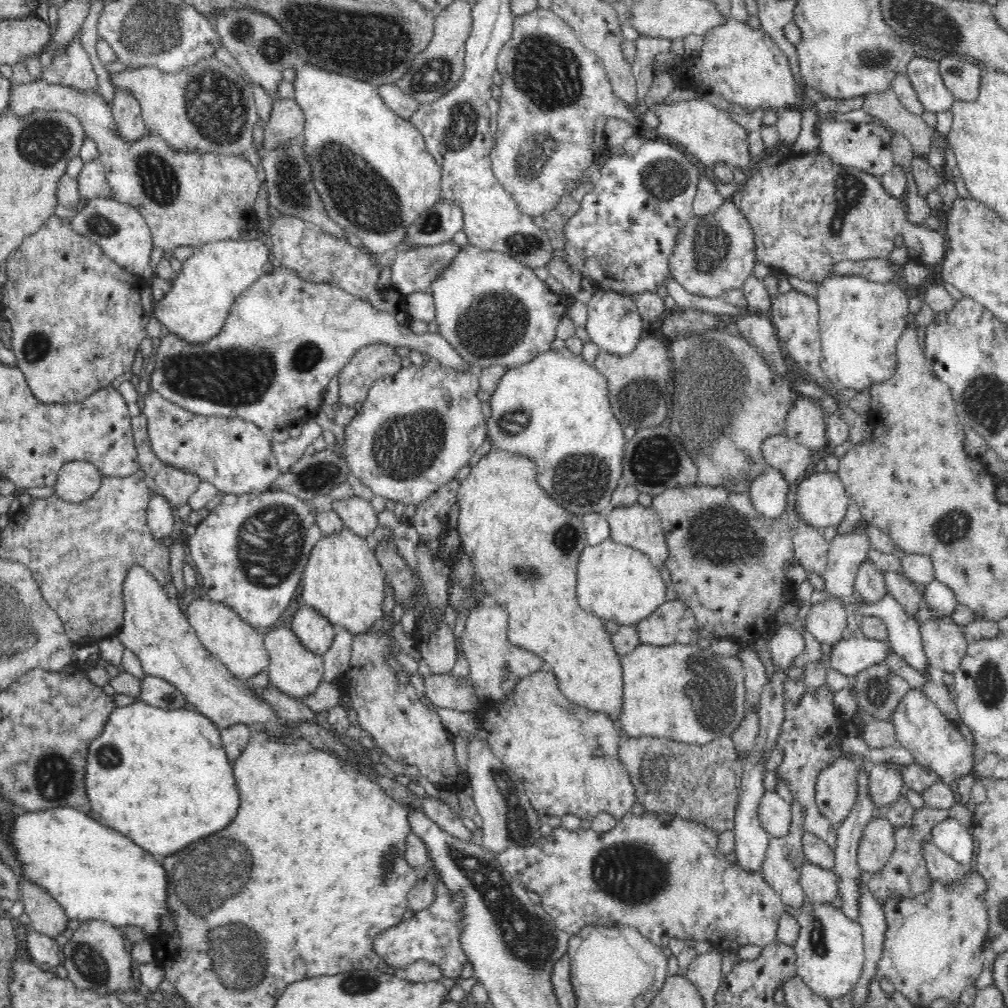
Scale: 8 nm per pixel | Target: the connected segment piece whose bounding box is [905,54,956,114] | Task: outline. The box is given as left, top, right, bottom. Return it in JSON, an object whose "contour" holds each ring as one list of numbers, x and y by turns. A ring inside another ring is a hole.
{"contour":[[919,54,907,64,905,74,926,111,936,114,951,111,956,101,946,83,942,81,940,62]]}

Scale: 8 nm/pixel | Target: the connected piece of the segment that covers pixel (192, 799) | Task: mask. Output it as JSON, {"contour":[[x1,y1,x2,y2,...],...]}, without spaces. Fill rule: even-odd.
{"contour":[[136,700,125,707,114,707,108,718,104,729,89,742,84,764,91,812,100,814,106,826,136,842,161,862,162,856,170,856,180,848,201,845,196,844,196,840,203,842,204,836,218,832,236,816,236,804,240,804,240,800,236,800,232,762,221,742,221,730,207,716,195,710,156,708]]}

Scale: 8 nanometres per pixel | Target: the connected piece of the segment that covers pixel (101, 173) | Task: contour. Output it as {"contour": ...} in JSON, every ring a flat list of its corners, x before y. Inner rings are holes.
{"contour":[[101,160,84,162,76,182,78,183,79,202,88,198,113,198,111,188,105,177,105,168]]}

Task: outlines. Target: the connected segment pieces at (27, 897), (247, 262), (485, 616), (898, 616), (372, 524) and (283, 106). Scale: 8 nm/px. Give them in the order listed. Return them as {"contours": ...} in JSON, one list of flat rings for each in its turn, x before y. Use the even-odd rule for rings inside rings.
{"contours":[[[25,878,19,880,22,888,21,899,24,902,25,913,29,916,31,930,41,935,56,938,62,930,67,928,69,922,64,909,52,895,47,894,43,888,33,886]],[[264,234,253,240,220,240,196,247,172,284,172,290,154,306,154,316,177,338,200,345,215,337,223,327,229,309,240,293,270,264,270,245]],[[482,604,467,614,461,642,469,664,469,682,482,700,497,700,504,697,522,677,547,669,544,659,508,642,508,635,505,634,507,628,508,611,498,604]],[[887,593,874,604,862,604,853,599,843,599,843,603,846,610,858,618,881,618,886,623,887,641,893,651,920,674,930,667,920,636,920,622,908,615,896,598]],[[354,495,347,500,334,500,333,510,340,516,344,529,366,538,378,528,378,516,370,502]],[[278,100,274,102,269,121,263,131,263,149,260,154,274,147,285,145,290,139,300,137,304,130,304,112,296,100]]]}

